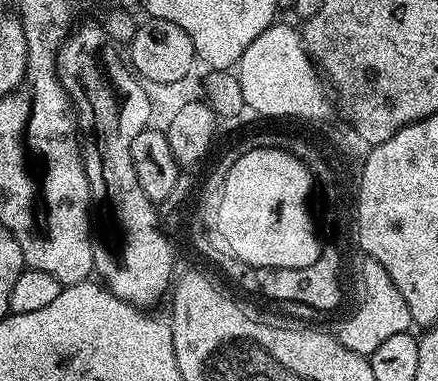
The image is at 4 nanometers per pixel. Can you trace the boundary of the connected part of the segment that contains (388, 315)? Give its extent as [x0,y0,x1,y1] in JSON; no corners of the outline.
[338,259,414,355]

